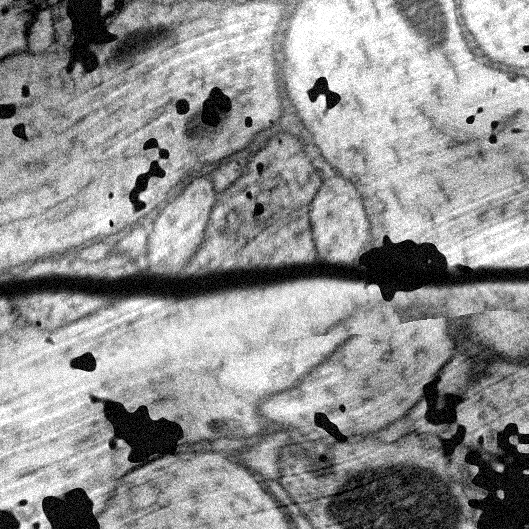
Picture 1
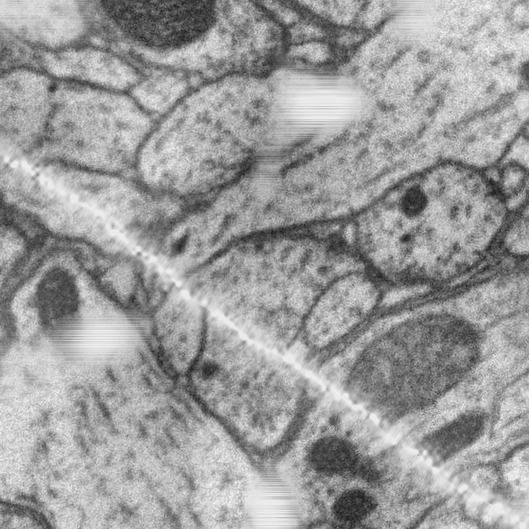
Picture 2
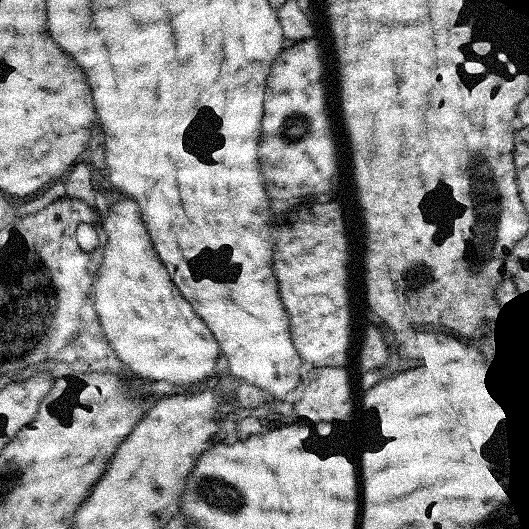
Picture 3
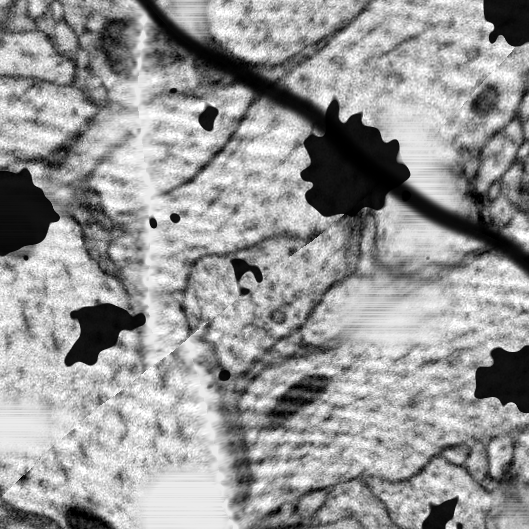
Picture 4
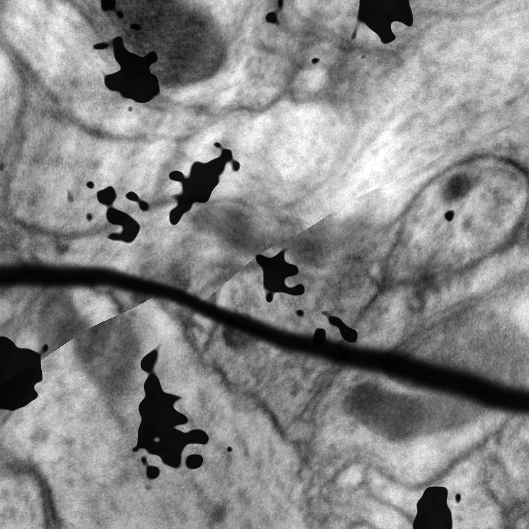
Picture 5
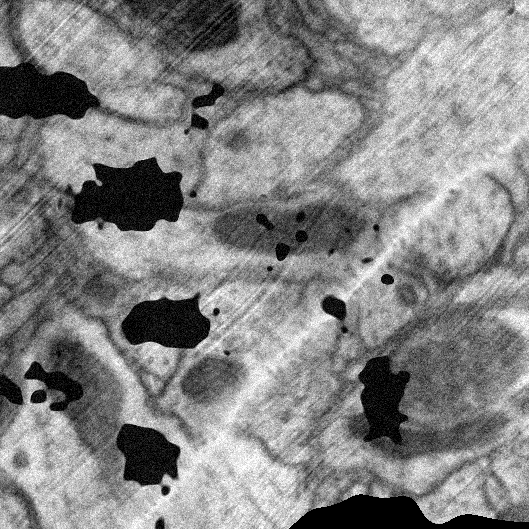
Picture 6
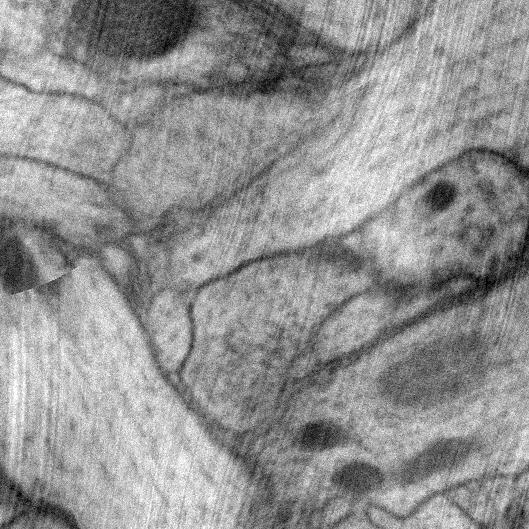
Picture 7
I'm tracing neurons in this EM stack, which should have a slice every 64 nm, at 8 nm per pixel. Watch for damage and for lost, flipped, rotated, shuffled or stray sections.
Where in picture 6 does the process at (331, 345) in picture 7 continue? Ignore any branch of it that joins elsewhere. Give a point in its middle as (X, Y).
(393, 303)

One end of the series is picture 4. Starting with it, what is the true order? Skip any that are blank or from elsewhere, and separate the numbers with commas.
4, 1, 3, 7, 2, 5, 6

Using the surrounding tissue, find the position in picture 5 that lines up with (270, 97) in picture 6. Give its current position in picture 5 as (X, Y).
(256, 113)

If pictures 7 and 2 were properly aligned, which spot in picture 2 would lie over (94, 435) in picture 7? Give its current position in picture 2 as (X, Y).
(78, 440)

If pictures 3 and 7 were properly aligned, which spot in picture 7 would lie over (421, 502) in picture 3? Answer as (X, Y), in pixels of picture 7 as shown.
(130, 513)

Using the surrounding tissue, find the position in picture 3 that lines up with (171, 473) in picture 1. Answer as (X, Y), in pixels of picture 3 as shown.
(69, 113)

